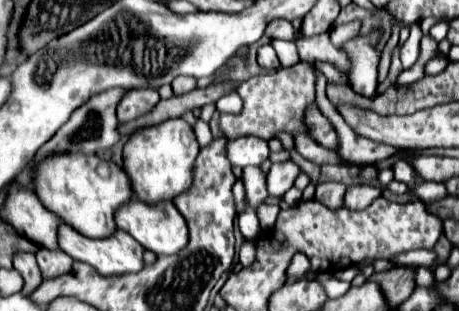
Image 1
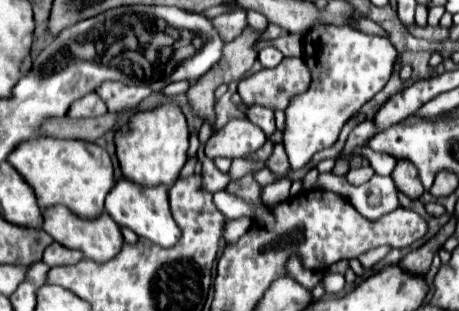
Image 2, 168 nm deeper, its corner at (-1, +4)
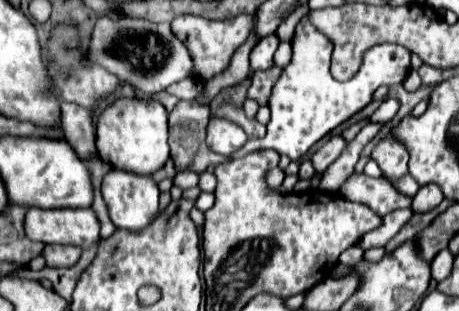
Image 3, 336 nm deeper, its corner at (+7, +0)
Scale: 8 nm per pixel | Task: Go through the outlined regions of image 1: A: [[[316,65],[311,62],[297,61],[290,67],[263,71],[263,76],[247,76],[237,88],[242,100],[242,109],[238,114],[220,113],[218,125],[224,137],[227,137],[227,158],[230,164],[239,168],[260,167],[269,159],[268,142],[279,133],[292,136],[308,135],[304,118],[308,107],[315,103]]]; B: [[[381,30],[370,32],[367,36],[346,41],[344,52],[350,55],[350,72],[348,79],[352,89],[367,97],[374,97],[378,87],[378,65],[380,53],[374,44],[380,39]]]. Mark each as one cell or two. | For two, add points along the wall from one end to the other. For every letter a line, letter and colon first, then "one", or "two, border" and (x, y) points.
A: two, border (228, 141), (240, 135), (248, 134), (257, 135), (266, 141)
B: one

